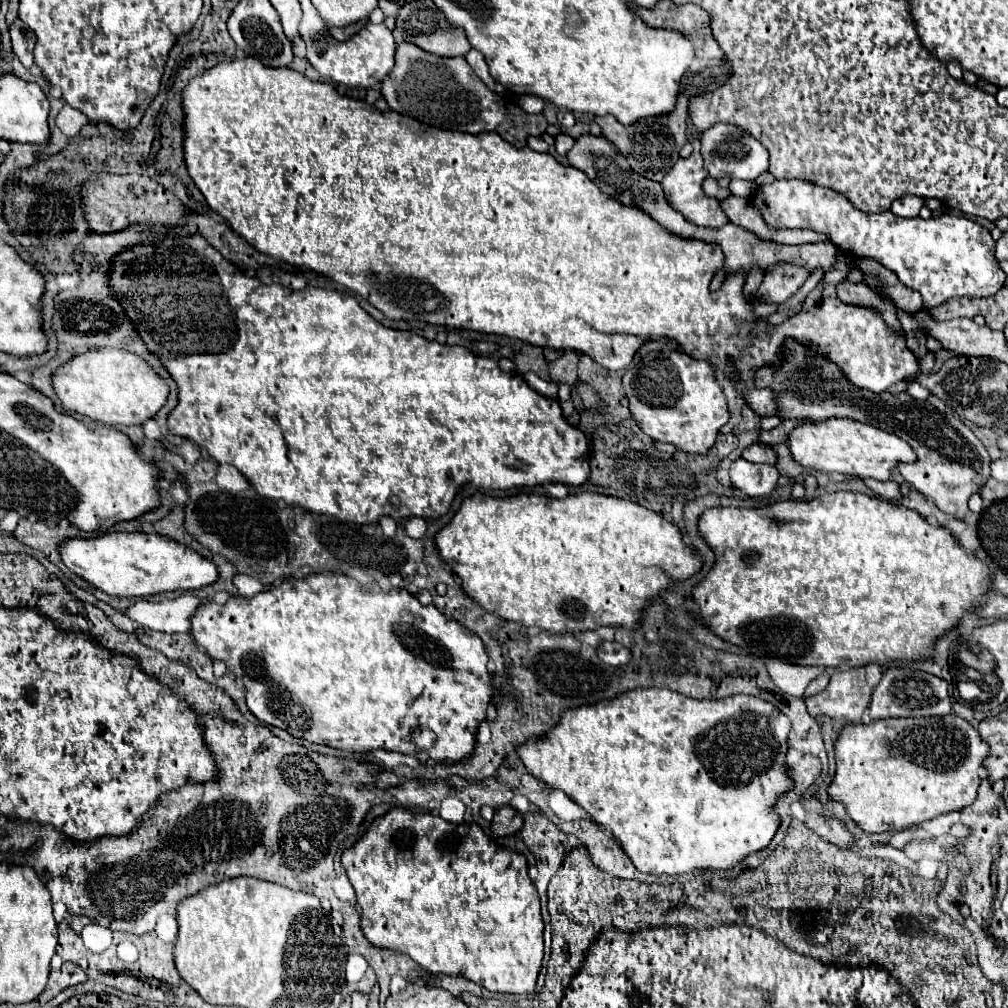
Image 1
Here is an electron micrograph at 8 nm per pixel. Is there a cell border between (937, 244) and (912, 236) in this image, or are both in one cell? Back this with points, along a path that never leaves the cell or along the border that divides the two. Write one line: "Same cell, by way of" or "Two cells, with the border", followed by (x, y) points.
Same cell, by way of (924, 242)

